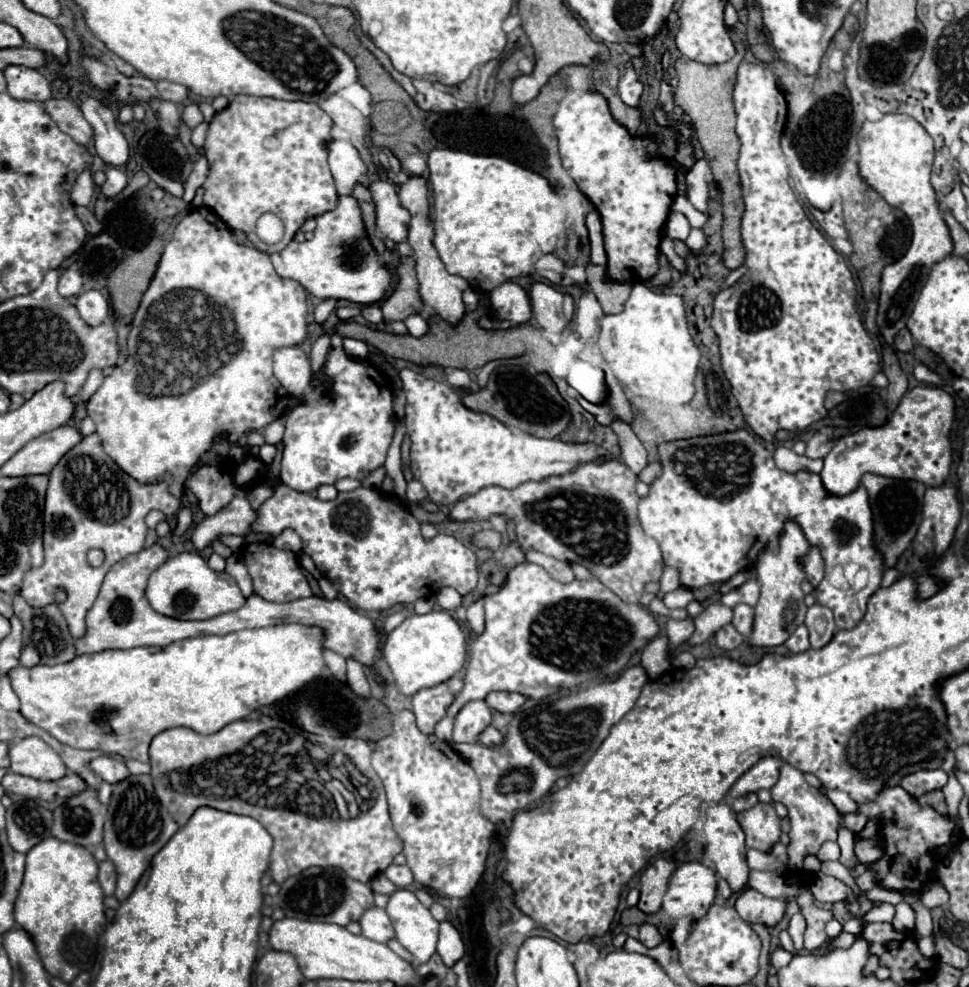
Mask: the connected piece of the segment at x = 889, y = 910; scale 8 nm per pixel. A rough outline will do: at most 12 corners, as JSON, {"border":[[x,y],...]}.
{"border":[[882,903],[868,913],[864,919],[868,923],[888,921],[894,917],[894,905]]}

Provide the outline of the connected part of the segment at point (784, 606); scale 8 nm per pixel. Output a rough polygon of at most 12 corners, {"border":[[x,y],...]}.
{"border":[[802,527],[758,557],[762,591],[750,643],[782,645],[804,623]]}

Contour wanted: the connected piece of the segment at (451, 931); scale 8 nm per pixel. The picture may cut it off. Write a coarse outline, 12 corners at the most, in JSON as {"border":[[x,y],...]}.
{"border":[[440,923],[438,953],[448,967],[464,955],[460,933]]}

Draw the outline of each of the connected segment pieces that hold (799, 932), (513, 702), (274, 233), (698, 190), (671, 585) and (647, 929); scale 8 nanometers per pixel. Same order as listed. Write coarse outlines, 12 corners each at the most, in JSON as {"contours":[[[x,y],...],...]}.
{"contours":[[[800,913],[790,919],[790,933],[796,951],[802,949],[806,921]],[[504,691],[488,693],[488,707],[500,713],[514,713],[526,697]],[[274,213],[256,219],[254,235],[266,245],[284,237],[284,225]],[[696,149],[686,173],[690,203],[708,211],[710,167]],[[666,567],[660,579],[662,599],[666,593],[678,589],[680,573],[678,569]],[[640,925],[638,939],[646,947],[658,947],[662,935],[654,925]]]}

